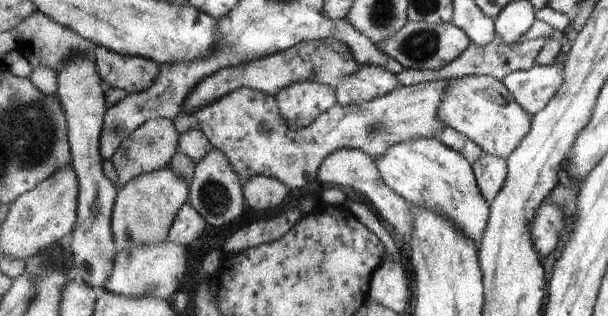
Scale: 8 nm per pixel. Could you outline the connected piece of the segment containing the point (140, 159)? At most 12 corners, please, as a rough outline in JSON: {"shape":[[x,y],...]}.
{"shape":[[170,119],[141,125],[112,159],[123,189],[167,169],[179,150]]}

